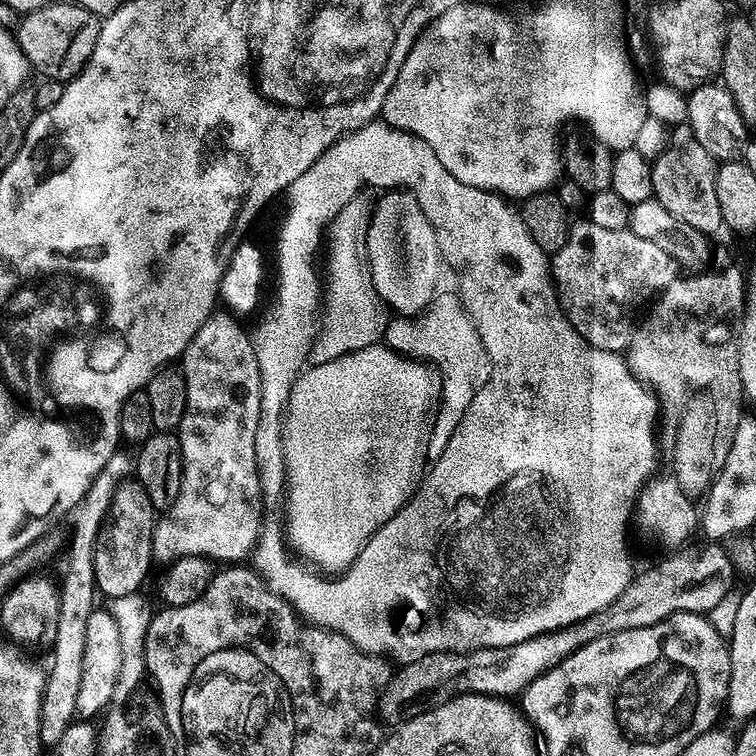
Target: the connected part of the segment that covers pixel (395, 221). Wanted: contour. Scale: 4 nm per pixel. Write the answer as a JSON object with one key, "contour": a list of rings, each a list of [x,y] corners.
{"contour":[[[405,188],[385,191],[380,200],[376,200],[372,209],[371,222],[367,226],[367,260],[371,282],[380,300],[397,315],[416,317],[429,307],[433,298],[443,287],[442,278],[447,271],[447,264],[441,256],[437,235],[430,226],[429,219],[422,213],[417,199]]]}

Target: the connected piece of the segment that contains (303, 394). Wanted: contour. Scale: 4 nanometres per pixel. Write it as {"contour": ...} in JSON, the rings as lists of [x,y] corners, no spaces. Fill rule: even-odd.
{"contour":[[[381,343],[305,367],[292,387],[284,416],[284,457],[288,466],[286,532],[307,561],[322,570],[348,568],[364,543],[398,514],[426,471],[426,449],[441,399],[442,382],[435,368],[399,356]]]}

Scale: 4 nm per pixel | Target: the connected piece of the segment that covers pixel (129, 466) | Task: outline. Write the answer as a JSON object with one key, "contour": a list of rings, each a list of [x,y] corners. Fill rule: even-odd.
{"contour":[[[124,450],[114,455],[98,470],[94,482],[86,494],[70,513],[72,520],[72,550],[68,554],[68,573],[64,581],[59,581],[60,601],[58,602],[58,626],[55,636],[51,637],[52,668],[47,671],[48,682],[44,691],[42,714],[40,715],[40,742],[45,749],[55,749],[68,727],[77,719],[78,690],[82,687],[82,658],[86,654],[86,626],[90,623],[90,614],[97,611],[98,593],[94,578],[94,550],[96,535],[108,516],[114,502],[116,491],[134,472],[134,460]]]}

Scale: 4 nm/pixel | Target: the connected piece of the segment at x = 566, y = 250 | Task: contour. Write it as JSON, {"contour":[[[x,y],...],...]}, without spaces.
{"contour":[[[586,218],[581,224],[573,223],[568,229],[566,246],[562,250],[551,253],[550,275],[556,285],[556,297],[560,300],[560,309],[564,316],[598,350],[607,352],[627,353],[632,345],[633,333],[616,332],[616,312],[628,312],[639,304],[647,305],[655,301],[660,293],[670,286],[681,275],[681,265],[666,250],[654,246],[654,242],[646,242],[646,238],[638,238],[638,234],[627,230],[606,230],[602,226],[594,226]]]}

